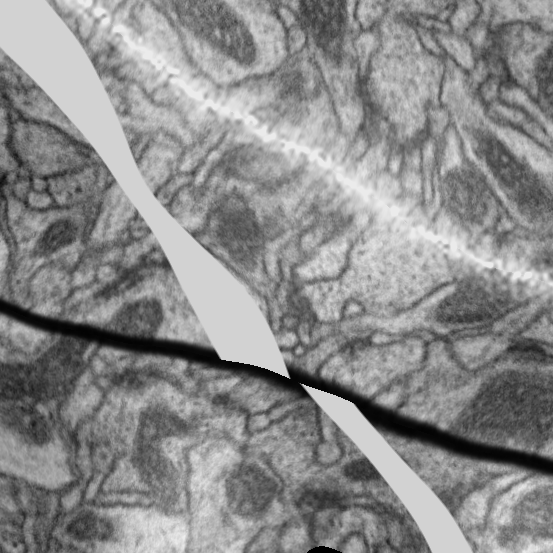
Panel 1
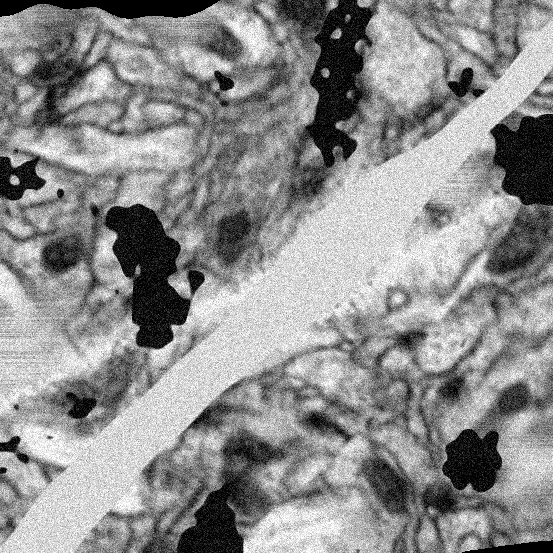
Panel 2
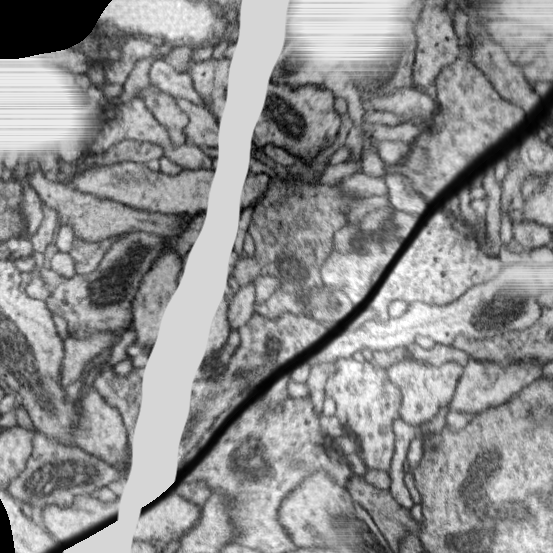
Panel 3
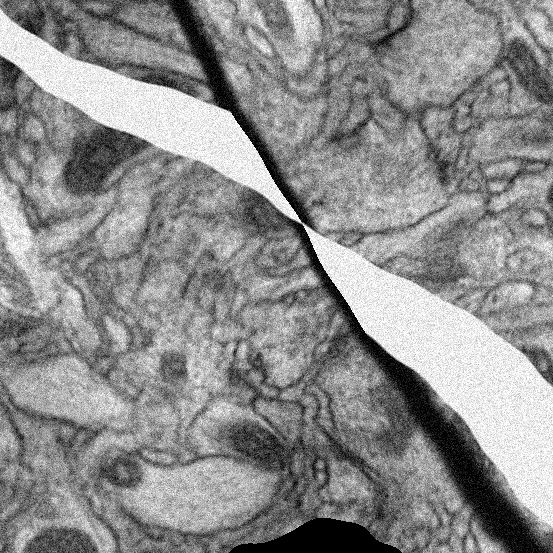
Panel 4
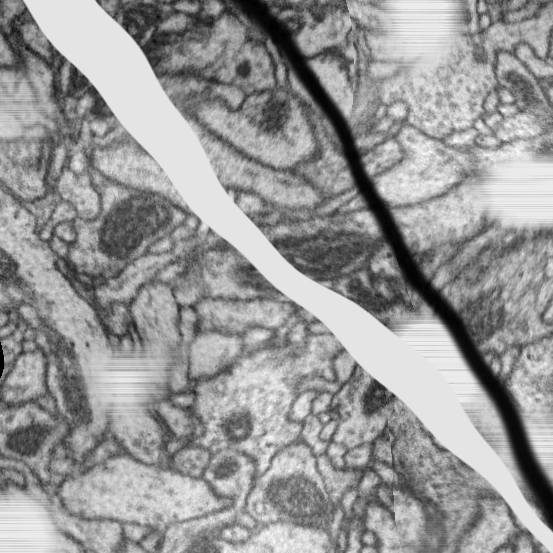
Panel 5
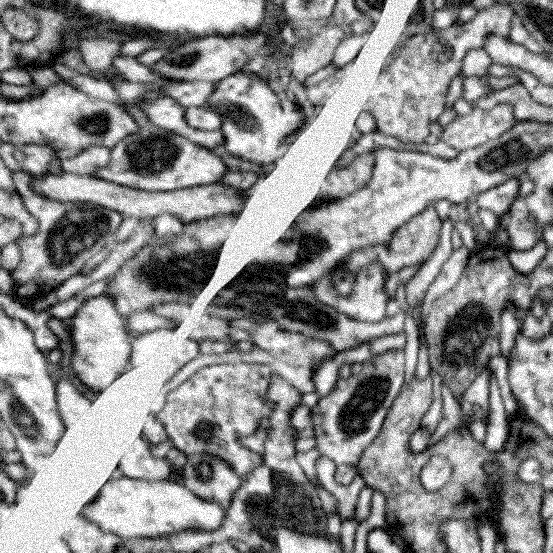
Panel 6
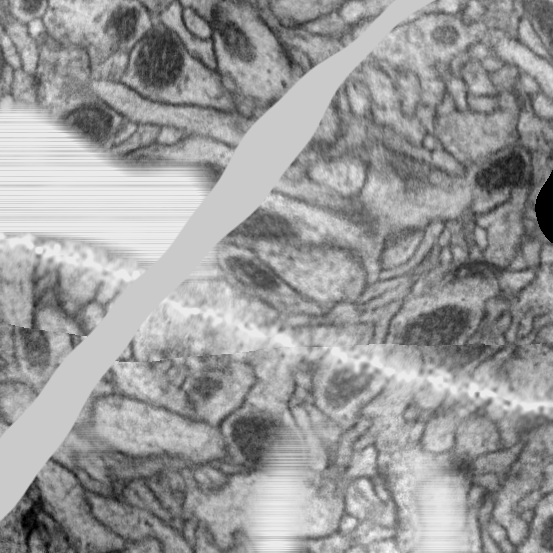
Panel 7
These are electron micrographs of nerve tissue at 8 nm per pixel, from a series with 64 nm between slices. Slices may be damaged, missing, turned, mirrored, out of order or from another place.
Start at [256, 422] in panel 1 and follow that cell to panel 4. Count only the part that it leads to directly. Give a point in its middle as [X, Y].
[293, 393]

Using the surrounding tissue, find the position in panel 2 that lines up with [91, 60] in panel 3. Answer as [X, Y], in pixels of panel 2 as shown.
[60, 36]

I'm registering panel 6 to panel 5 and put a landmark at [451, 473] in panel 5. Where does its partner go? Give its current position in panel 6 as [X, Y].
[435, 516]

